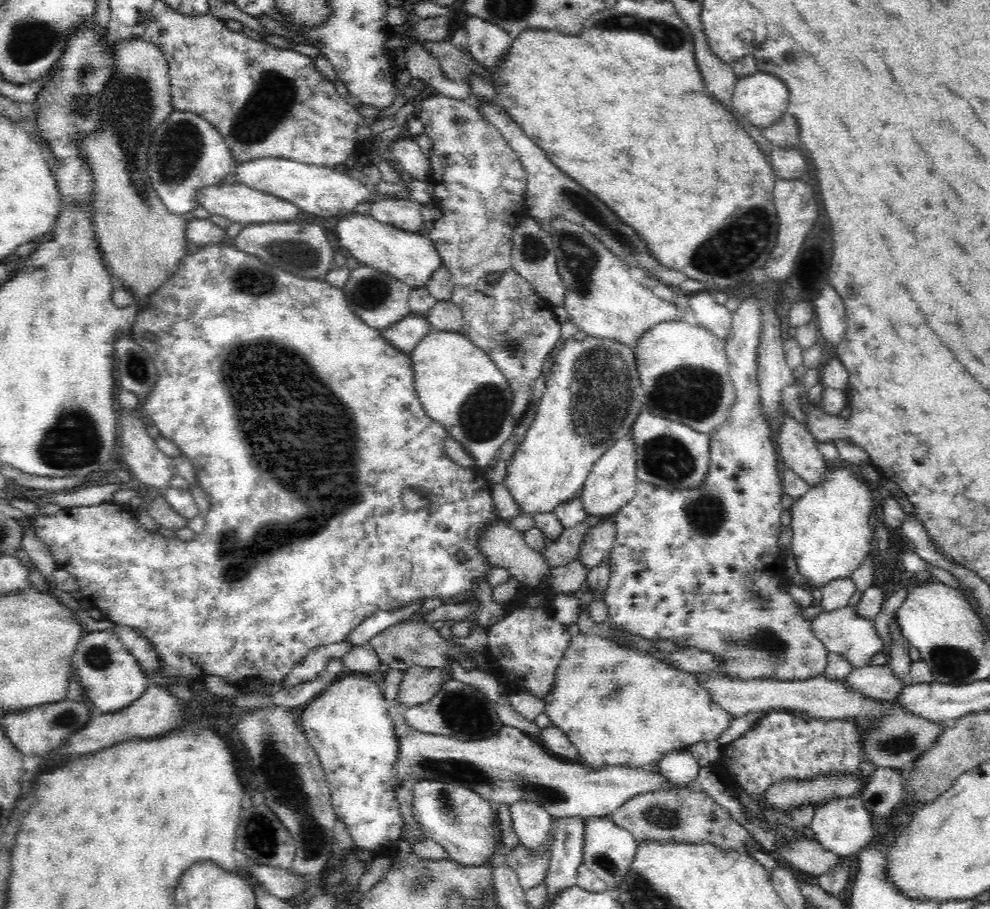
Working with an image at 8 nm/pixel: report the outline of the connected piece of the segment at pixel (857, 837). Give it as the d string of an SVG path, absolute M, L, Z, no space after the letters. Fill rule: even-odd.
M863 795L850 796L850 798L840 798L840 800L830 800L830 802L818 807L814 811L811 820L811 831L814 838L828 850L838 856L855 855L860 848L868 844L873 837L871 814L866 810Z

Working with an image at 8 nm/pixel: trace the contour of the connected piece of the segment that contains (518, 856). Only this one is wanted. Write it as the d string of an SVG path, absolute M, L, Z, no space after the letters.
M520 844L513 849L504 849L507 865L516 871L519 882L525 891L545 882L551 861L548 849L541 853L530 853Z

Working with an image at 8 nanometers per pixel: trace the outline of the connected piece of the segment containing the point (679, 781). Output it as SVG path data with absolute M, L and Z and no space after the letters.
M685 750L669 752L654 768L662 773L672 785L680 785L680 787L694 781L701 769L693 756Z

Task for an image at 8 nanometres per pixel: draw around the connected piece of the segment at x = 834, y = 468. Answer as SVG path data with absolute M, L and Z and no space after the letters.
M848 463L828 466L822 484L809 488L796 500L790 512L793 531L792 551L799 573L810 586L821 588L835 578L850 577L869 556L873 547L873 532L870 518L874 511L874 486L867 484Z

